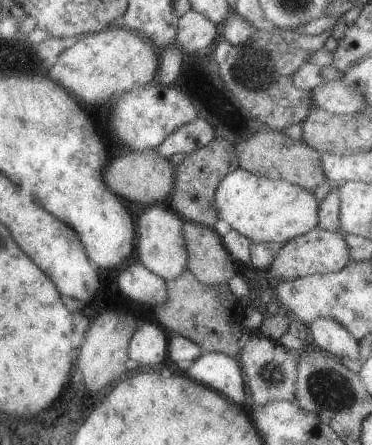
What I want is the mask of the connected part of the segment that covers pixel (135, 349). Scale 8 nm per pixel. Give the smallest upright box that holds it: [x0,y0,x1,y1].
[129,322,169,366]

